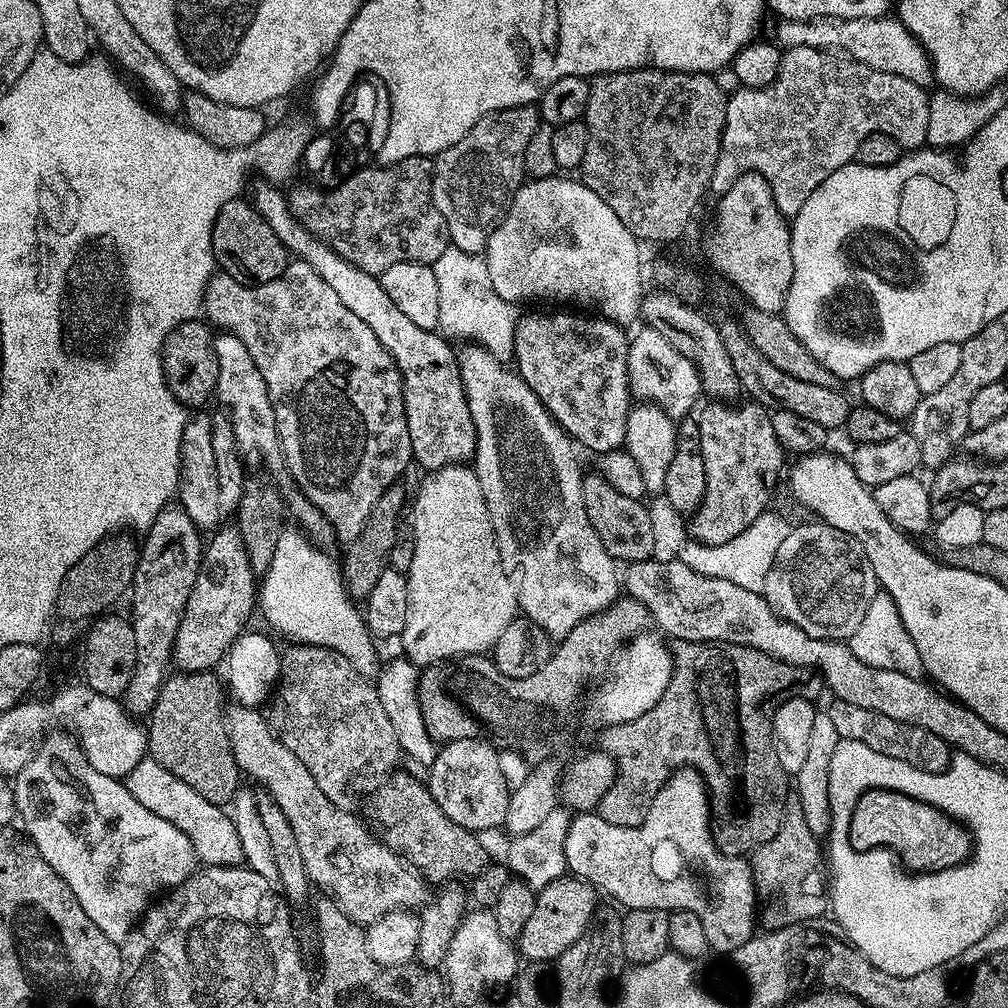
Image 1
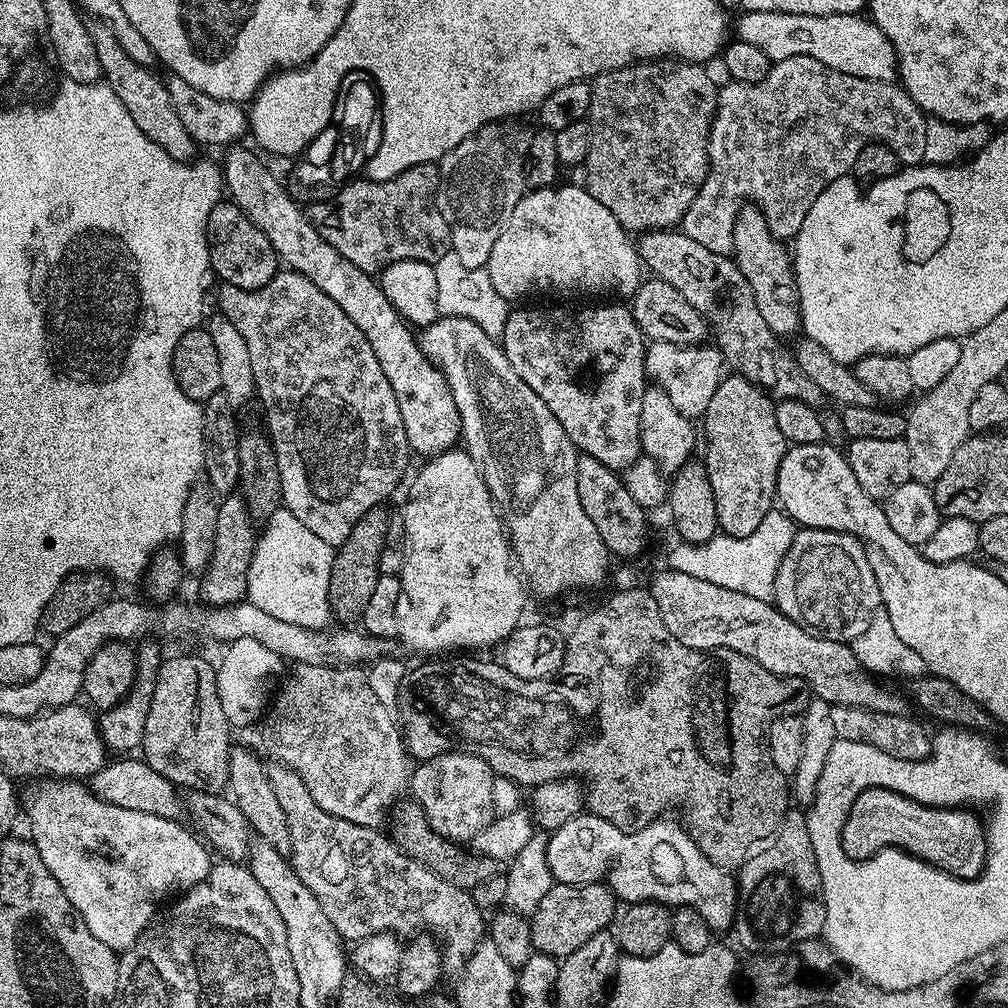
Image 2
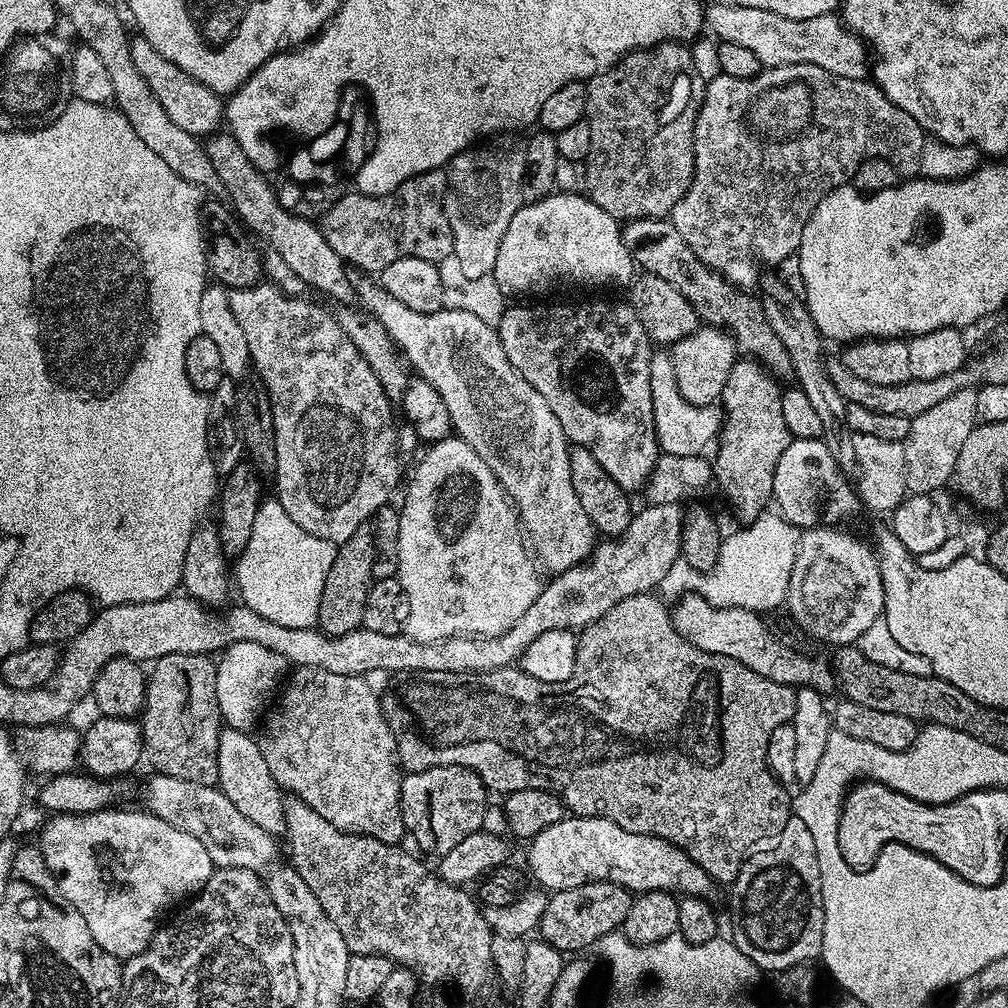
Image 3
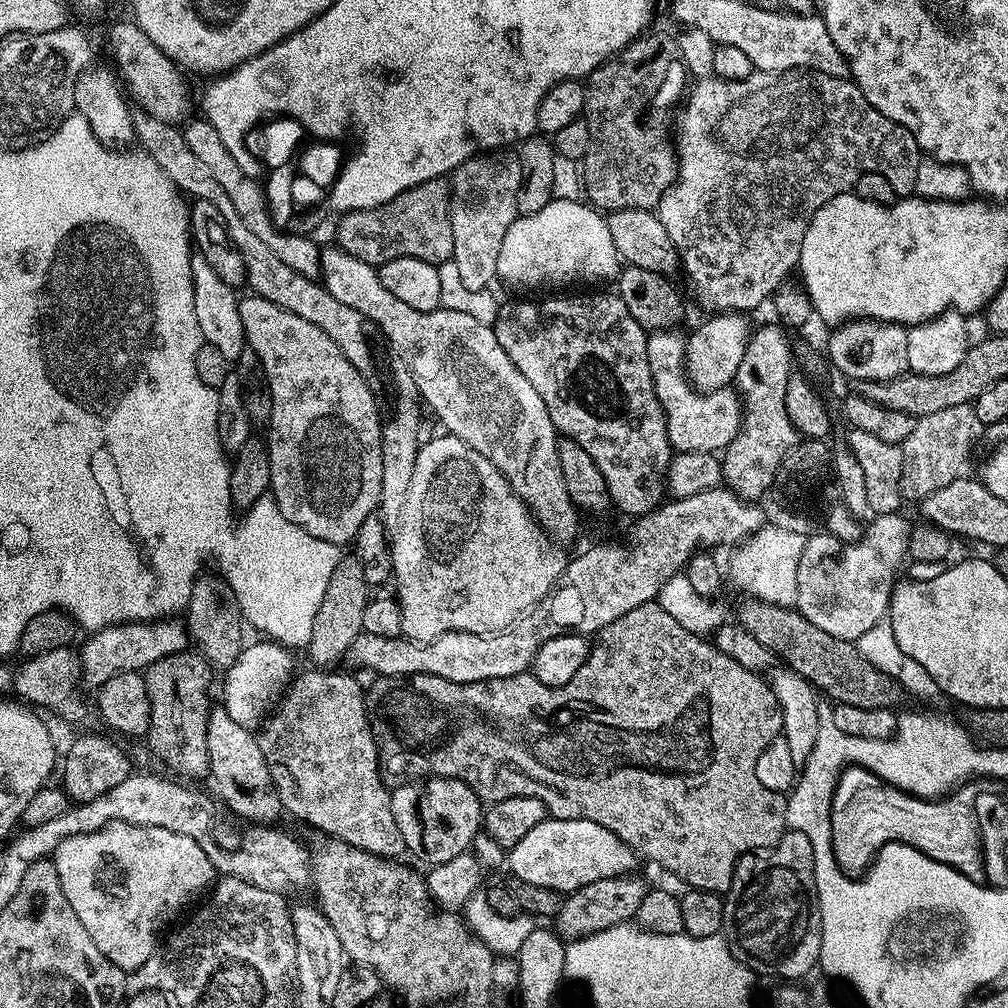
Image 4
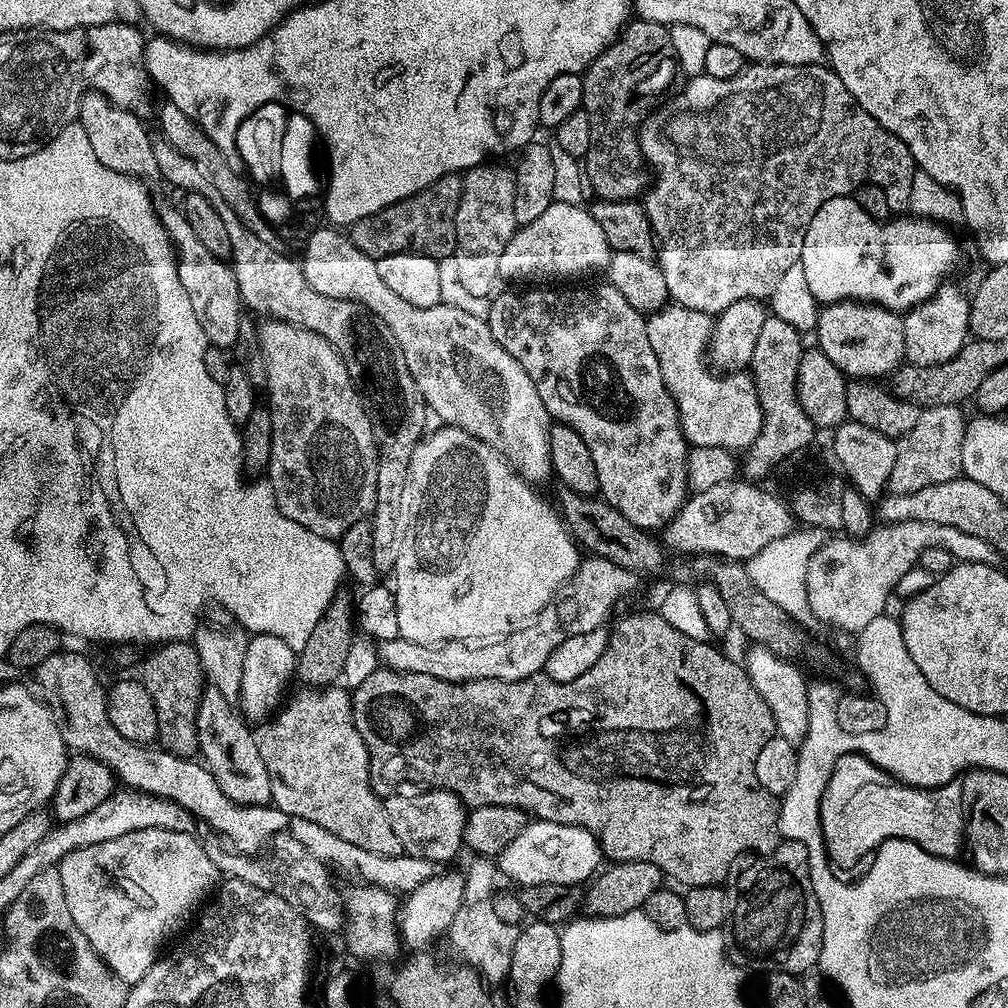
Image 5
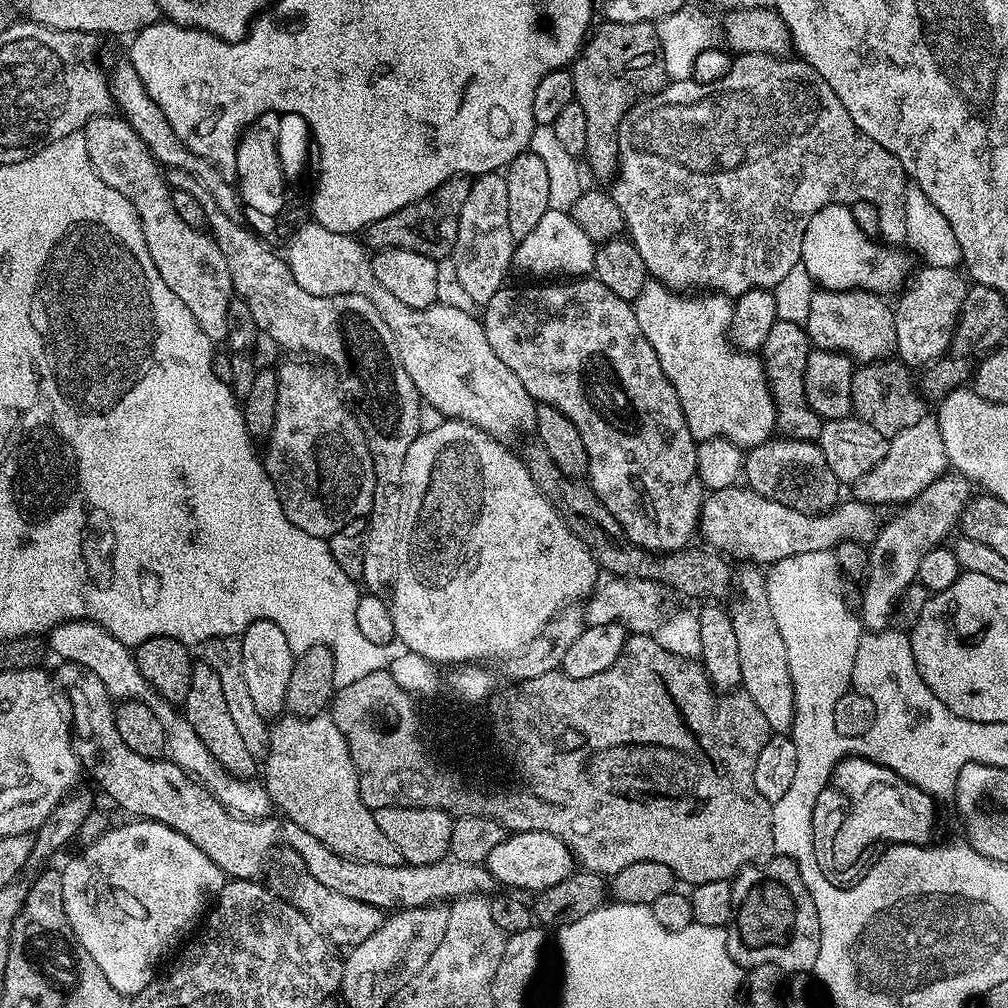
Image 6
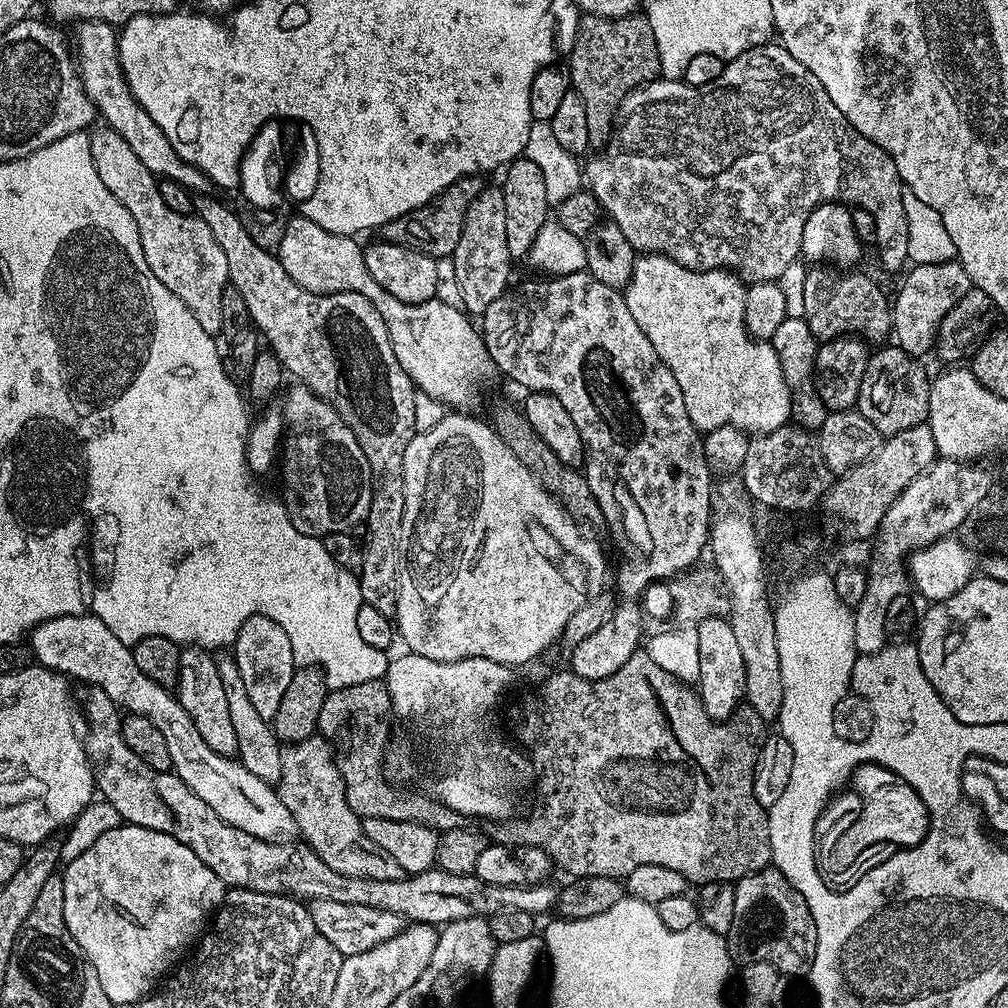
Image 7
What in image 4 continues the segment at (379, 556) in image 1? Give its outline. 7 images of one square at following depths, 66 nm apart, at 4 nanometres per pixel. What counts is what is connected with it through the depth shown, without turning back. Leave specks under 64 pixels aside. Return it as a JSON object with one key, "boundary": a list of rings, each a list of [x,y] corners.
{"boundary":[[[345,555],[334,566],[334,574],[330,574],[330,583],[326,586],[326,594],[322,594],[322,606],[318,606],[318,614],[314,614],[314,622],[310,626],[310,638],[306,645],[308,656],[316,666],[336,666],[348,655],[352,643],[362,635],[362,614],[366,611],[366,602],[370,595],[370,586],[366,582],[366,574],[359,559],[355,555]]]}

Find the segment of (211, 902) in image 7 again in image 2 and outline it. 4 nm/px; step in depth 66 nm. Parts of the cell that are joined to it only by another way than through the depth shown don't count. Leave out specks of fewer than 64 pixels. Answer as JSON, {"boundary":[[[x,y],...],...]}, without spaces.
{"boundary":[[[48,778],[45,781],[37,790],[28,812],[28,820],[32,823],[30,839],[42,862],[46,862],[46,870],[58,878],[58,886],[62,886],[74,910],[82,922],[86,922],[90,934],[94,934],[98,942],[106,942],[113,952],[123,954],[156,919],[158,909],[165,903],[164,896],[175,897],[202,882],[212,869],[213,857],[208,857],[205,841],[191,827],[176,824],[175,819],[167,820],[142,810],[126,810],[106,802],[91,791],[87,783],[76,778]]]}

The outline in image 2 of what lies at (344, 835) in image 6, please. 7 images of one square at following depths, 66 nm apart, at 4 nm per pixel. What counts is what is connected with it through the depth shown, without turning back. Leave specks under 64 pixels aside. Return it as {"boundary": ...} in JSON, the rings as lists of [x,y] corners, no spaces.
{"boundary":[[[297,664],[291,670],[292,673],[283,677],[270,704],[272,717],[268,720],[268,732],[272,735],[275,759],[284,767],[294,769],[306,782],[310,798],[322,810],[334,814],[334,818],[380,828],[410,784],[410,753],[393,713],[370,690],[368,676],[360,673],[363,671],[359,667]]]}

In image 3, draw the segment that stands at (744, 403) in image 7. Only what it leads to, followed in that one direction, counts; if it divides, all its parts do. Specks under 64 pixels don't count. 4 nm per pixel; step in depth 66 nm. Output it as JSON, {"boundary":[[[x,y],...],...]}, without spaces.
{"boundary":[[[653,351],[650,362],[650,398],[654,404],[654,430],[661,453],[699,456],[708,443],[711,445],[719,437],[722,427],[721,409],[716,406],[699,408],[682,398],[674,378],[672,358],[667,351]]]}

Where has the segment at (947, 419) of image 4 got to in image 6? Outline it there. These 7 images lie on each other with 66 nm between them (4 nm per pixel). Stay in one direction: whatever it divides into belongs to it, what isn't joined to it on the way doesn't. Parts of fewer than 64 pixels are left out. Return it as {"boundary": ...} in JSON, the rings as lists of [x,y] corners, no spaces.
{"boundary":[[[926,416],[921,422],[889,439],[885,458],[882,458],[875,470],[868,472],[863,479],[853,484],[852,494],[860,502],[875,506],[906,504],[945,475],[949,466],[940,424],[934,416]]]}

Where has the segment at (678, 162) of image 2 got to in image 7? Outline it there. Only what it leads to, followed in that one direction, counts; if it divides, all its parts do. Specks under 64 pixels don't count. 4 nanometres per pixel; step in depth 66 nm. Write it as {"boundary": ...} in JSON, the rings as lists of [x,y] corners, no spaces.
{"boundary":[[[644,14],[606,18],[585,15],[580,33],[566,67],[572,75],[572,86],[586,106],[586,127],[590,130],[590,145],[600,146],[612,135],[614,121],[628,93],[642,88],[660,76],[660,59],[654,34]]]}

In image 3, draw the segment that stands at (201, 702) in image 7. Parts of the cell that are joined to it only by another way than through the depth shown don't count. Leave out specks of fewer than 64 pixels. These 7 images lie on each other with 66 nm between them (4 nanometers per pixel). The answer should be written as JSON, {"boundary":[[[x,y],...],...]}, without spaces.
{"boundary":[[[227,726],[221,727],[218,738],[218,780],[220,791],[230,798],[230,802],[234,802],[234,806],[238,806],[244,817],[250,818],[250,822],[266,830],[266,834],[277,838],[287,837],[285,793],[274,774],[270,774],[270,766],[266,766],[266,758],[262,758],[255,735]]]}

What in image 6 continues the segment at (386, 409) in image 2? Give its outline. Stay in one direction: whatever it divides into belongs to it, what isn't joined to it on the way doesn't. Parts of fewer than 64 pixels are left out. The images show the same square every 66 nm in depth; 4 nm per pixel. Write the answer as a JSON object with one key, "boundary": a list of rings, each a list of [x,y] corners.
{"boundary":[[[312,362],[304,363],[308,364],[284,364],[275,369],[278,378],[278,410],[274,430],[266,440],[268,453],[263,453],[262,463],[274,482],[286,518],[290,518],[298,530],[306,530],[306,534],[327,538],[345,531],[351,520],[363,521],[372,511],[376,475],[360,422],[353,409],[344,405],[345,397],[337,381],[323,367]]]}

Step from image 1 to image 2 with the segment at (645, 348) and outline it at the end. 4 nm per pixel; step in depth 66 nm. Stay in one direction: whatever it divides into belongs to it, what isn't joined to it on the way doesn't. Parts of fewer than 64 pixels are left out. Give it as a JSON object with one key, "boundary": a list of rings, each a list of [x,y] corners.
{"boundary":[[[654,340],[644,353],[644,370],[653,385],[666,390],[670,402],[674,402],[683,416],[700,418],[706,406],[710,406],[710,398],[714,398],[714,390],[718,390],[726,365],[720,349],[715,346],[685,346]]]}

